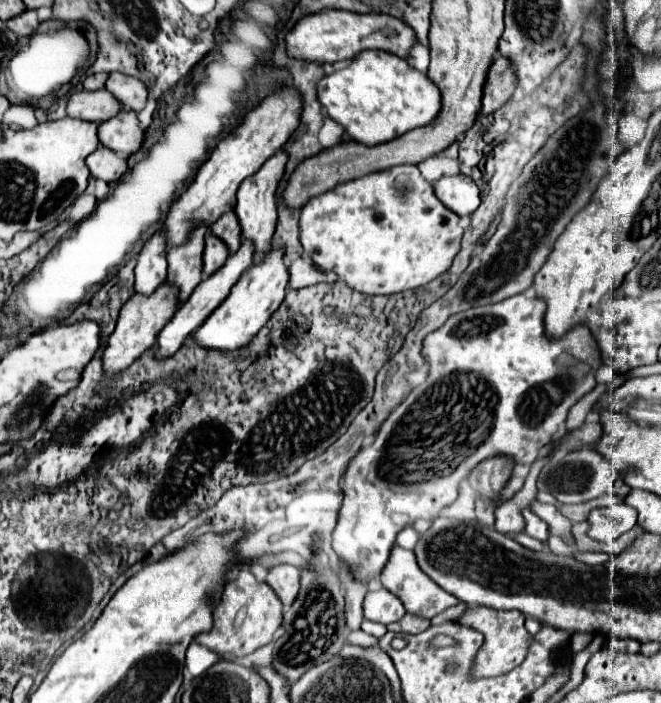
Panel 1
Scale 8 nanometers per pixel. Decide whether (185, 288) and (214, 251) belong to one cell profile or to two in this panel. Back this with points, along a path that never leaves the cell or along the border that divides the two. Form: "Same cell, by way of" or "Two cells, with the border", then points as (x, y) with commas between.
Two cells, with the border (203, 272), (203, 252), (205, 247), (204, 239), (208, 229)

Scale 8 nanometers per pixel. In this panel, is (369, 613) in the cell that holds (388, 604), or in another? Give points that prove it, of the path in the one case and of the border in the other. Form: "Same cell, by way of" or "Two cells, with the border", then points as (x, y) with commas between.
Same cell, by way of (379, 602)

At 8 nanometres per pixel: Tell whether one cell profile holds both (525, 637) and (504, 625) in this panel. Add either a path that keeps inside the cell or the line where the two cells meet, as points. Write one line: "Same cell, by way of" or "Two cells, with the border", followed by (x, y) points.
Same cell, by way of (513, 640)

